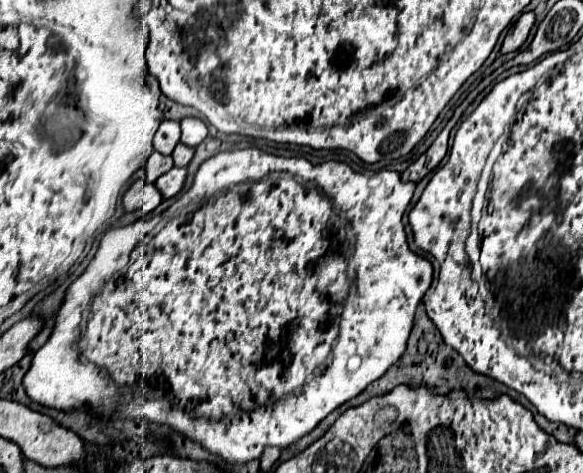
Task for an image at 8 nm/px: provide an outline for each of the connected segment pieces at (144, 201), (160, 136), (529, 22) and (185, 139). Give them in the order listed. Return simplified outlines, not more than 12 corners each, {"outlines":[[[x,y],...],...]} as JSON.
{"outlines":[[[139,179],[125,191],[123,209],[145,205],[151,211],[161,197],[155,185]],[[163,121],[153,139],[155,151],[171,155],[179,143],[179,121]],[[523,13],[507,33],[501,51],[511,53],[527,41],[535,13]],[[197,117],[181,119],[181,143],[197,147],[207,125]]]}

